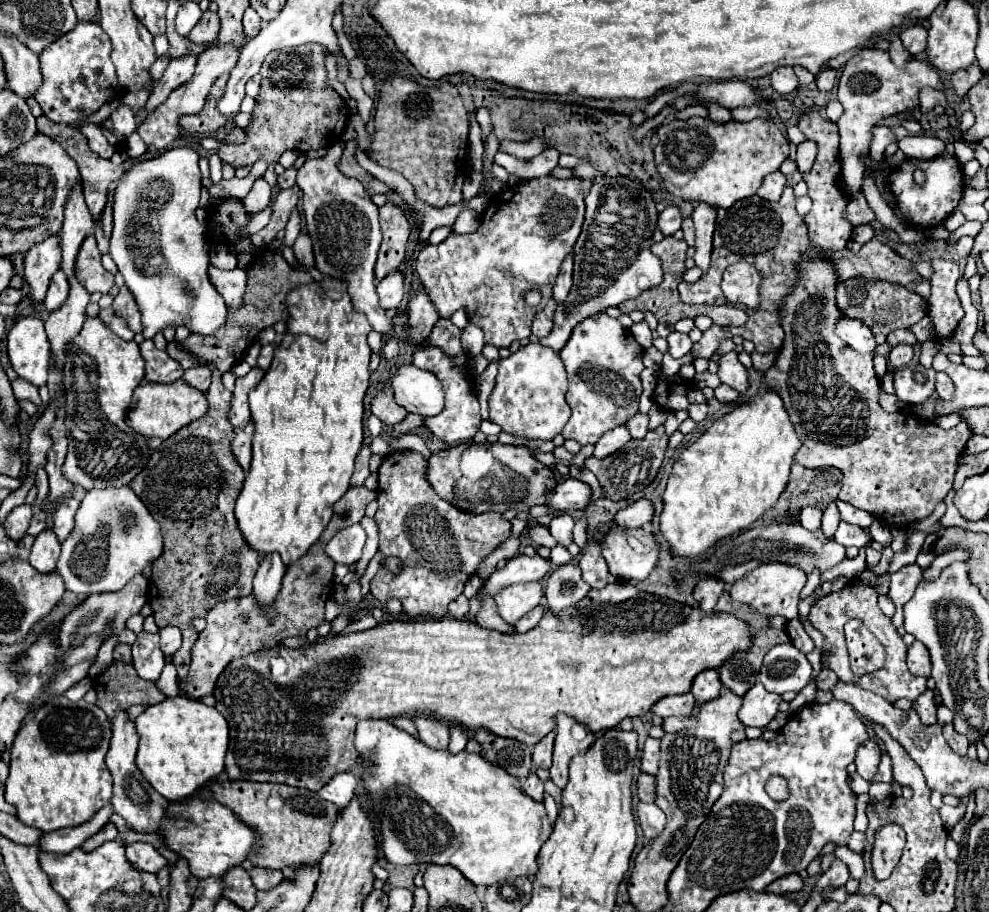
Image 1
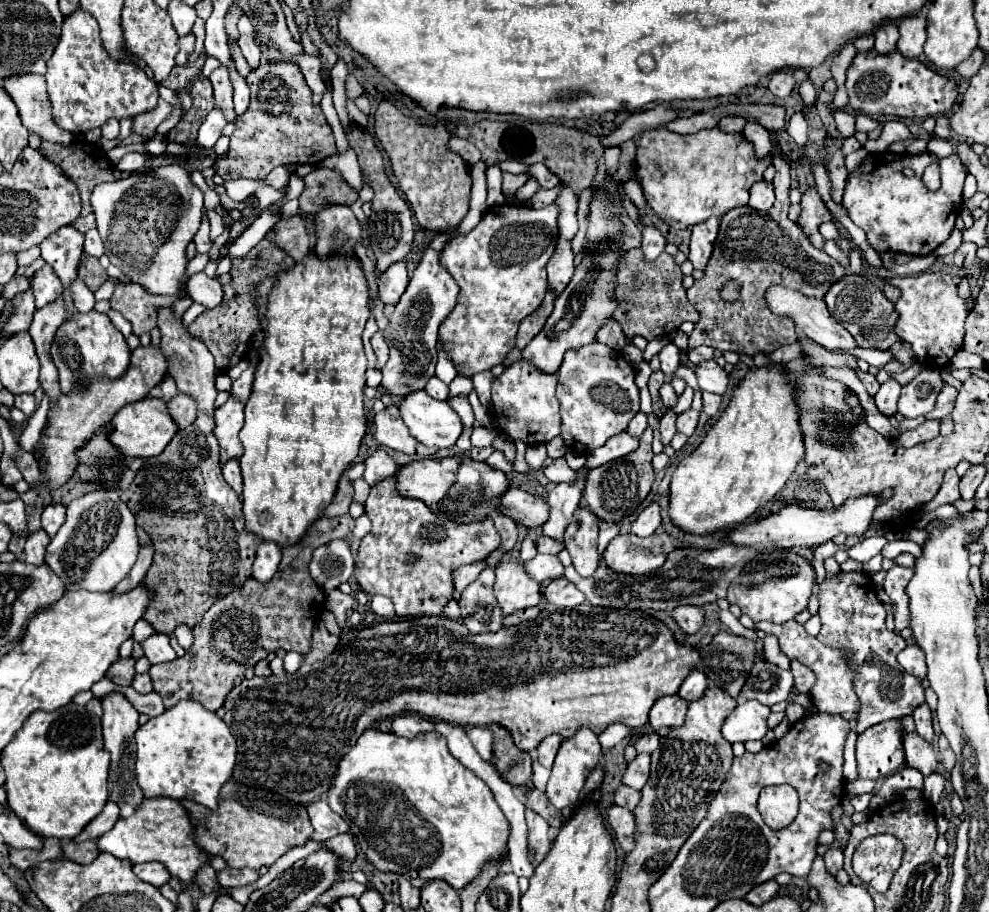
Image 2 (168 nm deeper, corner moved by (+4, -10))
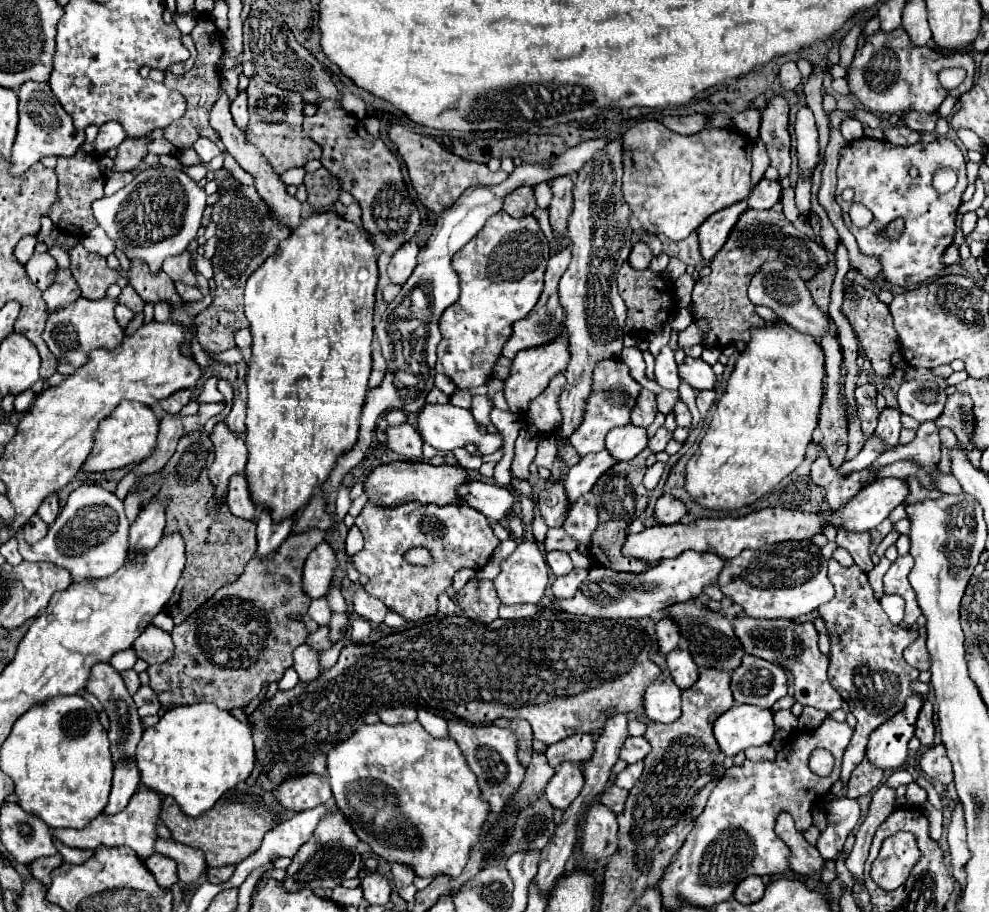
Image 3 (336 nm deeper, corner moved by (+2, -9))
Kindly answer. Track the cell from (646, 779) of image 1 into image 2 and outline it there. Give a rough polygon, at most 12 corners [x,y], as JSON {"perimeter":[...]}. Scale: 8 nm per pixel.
{"perimeter":[[619,785],[615,805],[633,811],[641,797],[639,791]]}

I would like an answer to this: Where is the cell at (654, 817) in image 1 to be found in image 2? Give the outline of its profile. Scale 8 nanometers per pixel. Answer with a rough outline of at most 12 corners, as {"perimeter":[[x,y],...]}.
{"perimeter":[[619,805],[605,811],[607,827],[613,831],[619,847],[629,853],[635,817]]}

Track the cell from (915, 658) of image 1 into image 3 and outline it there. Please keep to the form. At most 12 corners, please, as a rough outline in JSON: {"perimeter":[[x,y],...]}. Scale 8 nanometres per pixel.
{"perimeter":[[921,634],[903,658],[917,670],[929,670],[925,634]]}

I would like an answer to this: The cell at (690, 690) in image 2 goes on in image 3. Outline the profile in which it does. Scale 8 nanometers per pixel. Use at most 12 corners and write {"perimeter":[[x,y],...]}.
{"perimeter":[[687,650],[667,654],[673,682],[687,690],[699,680],[699,668]]}

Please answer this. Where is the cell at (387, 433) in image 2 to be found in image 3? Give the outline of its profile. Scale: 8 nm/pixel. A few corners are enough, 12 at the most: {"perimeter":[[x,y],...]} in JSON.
{"perimeter":[[409,424],[389,426],[385,446],[421,460],[421,436]]}

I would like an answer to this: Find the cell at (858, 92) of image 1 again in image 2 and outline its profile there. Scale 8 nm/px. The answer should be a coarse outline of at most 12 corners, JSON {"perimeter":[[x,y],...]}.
{"perimeter":[[895,49],[857,53],[849,107],[869,117],[951,111],[957,81]]}

